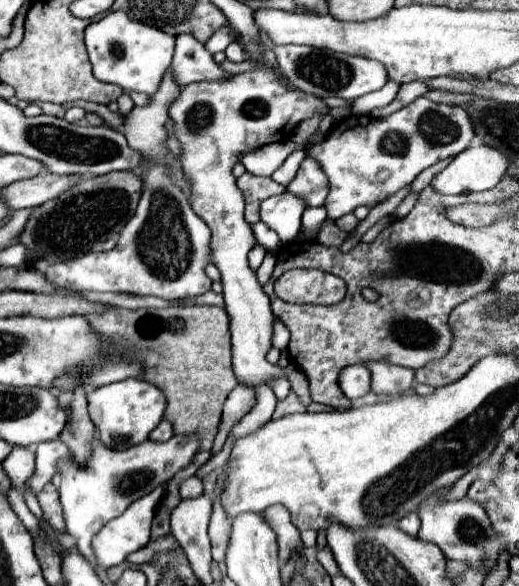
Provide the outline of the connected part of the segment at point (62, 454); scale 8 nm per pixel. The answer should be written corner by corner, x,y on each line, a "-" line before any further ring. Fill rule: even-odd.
57,438
53,442
41,442
35,452
35,472
29,478
29,488
39,494
57,474
61,460
71,460
71,450

